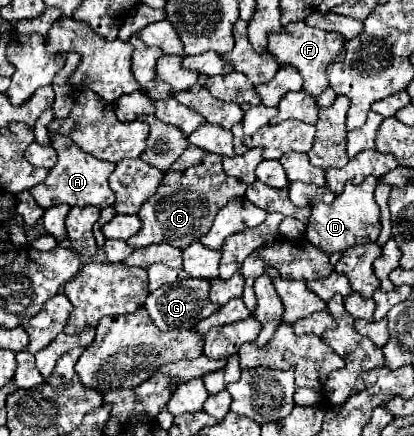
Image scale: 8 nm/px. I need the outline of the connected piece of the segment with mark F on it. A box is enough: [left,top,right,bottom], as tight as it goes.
[269,22,345,98]

